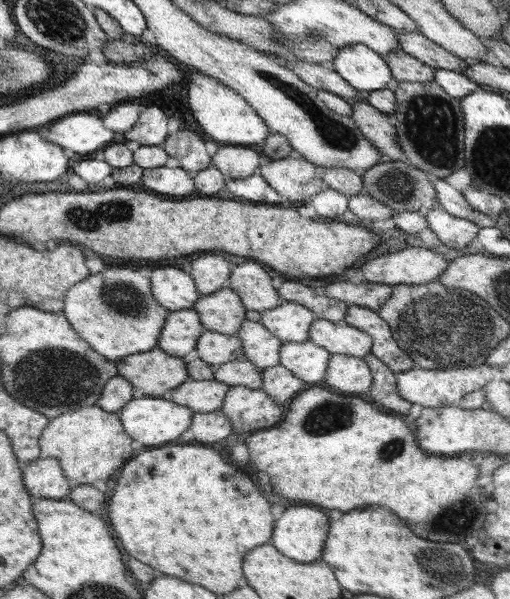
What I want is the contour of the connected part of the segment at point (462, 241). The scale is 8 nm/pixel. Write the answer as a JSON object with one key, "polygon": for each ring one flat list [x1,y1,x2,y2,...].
{"polygon":[[441,208,425,211,428,227,447,247,464,249,476,241,479,227,472,221,455,217]]}

